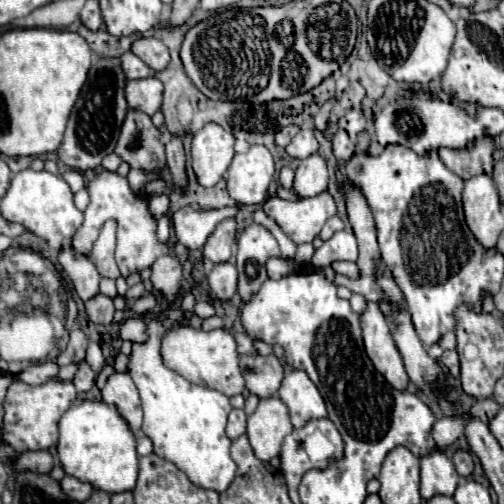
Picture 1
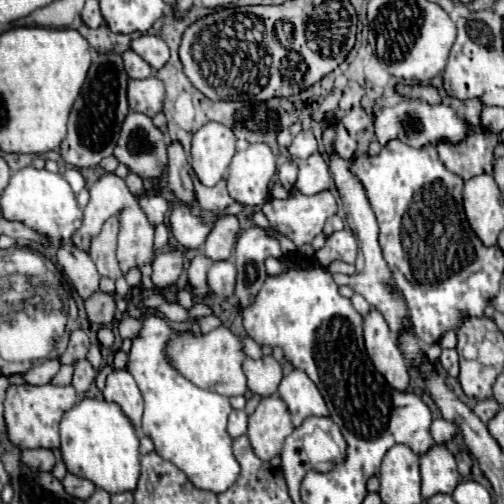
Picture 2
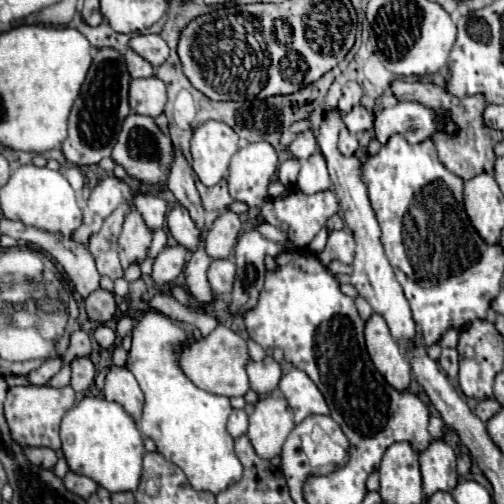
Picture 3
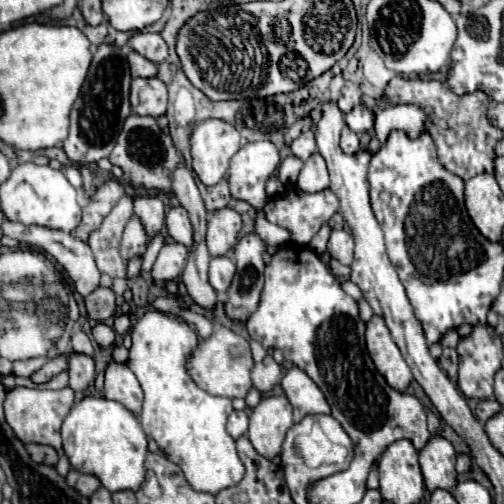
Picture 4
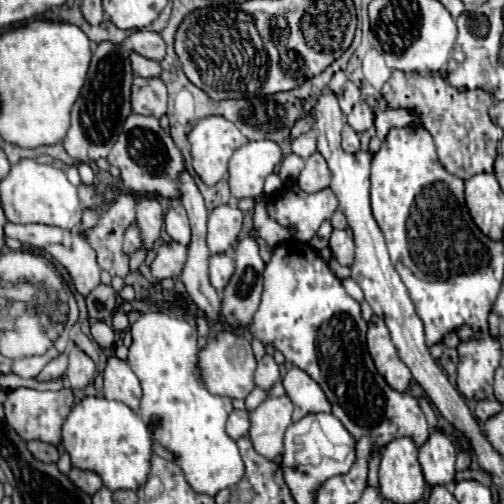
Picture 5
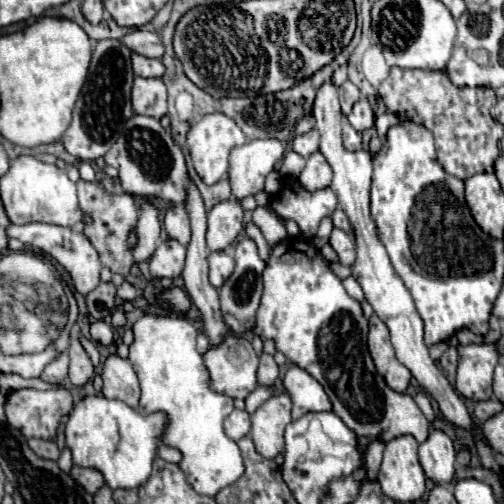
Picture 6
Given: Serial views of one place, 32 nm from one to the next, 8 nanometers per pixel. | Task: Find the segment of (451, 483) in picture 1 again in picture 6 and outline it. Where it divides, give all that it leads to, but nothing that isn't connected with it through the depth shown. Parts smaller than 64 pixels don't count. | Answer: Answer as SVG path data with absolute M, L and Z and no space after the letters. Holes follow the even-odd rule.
M436 428L430 432L430 436L420 444L418 456L428 480L436 484L448 484L454 478L456 450L452 438L442 430Z

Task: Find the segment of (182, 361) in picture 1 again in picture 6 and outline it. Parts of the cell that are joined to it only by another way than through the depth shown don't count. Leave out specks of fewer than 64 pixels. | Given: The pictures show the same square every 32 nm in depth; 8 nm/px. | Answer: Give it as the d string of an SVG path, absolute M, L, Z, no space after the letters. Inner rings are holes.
M230 334L222 346L208 348L204 364L212 378L212 388L230 398L246 398L260 384L256 380L258 354L252 344L236 334Z

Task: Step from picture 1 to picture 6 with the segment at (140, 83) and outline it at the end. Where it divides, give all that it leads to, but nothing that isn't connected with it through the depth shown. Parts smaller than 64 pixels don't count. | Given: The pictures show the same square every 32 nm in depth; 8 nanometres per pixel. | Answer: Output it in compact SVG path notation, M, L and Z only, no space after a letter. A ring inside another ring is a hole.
M134 78L132 106L136 114L162 118L166 114L166 86L160 78Z

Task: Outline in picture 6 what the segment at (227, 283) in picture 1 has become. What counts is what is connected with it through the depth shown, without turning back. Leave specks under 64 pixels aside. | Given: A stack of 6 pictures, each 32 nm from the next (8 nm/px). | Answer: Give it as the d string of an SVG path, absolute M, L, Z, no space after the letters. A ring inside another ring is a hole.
M212 252L208 254L208 266L210 266L210 272L208 272L210 284L214 288L220 288L234 270L234 258L228 252Z

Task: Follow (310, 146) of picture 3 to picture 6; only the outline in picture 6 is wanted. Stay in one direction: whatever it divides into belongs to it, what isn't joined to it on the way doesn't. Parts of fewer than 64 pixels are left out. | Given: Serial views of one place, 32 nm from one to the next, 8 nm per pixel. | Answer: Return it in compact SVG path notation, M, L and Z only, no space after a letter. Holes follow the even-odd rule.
M310 130L310 132L300 134L300 136L294 138L294 142L292 142L292 150L298 152L300 156L308 158L312 152L318 150L318 144L320 144L320 134L318 134L316 130Z

